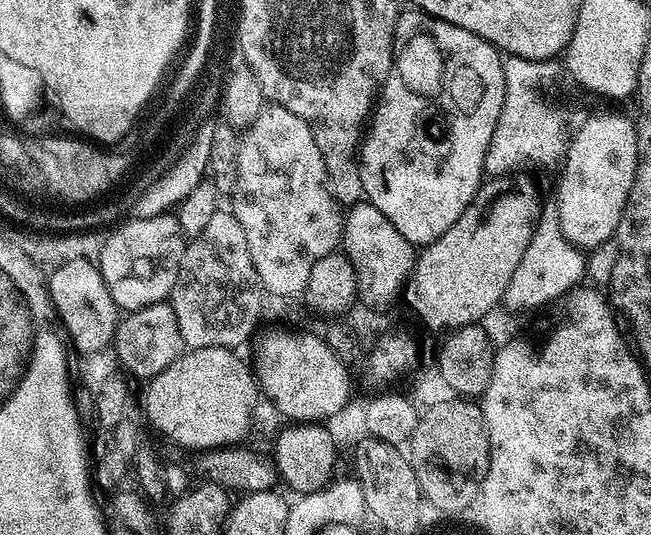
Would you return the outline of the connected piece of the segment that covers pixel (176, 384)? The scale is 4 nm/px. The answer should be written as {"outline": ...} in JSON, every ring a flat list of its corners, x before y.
{"outline":[[193,348,185,351,179,360,170,362,162,374,147,381,148,388,142,392,142,412,148,420,168,440,181,444,184,448,224,449,236,446,252,428,258,401,258,385,253,369,244,365,244,360,231,348]]}

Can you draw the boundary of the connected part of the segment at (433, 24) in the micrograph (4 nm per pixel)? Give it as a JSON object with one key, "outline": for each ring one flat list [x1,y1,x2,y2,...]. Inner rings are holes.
{"outline":[[427,14,417,15,416,28,417,32,405,42,399,45,398,51,394,56,394,67,388,79,384,81,379,93,378,99,374,104,374,111,370,116,370,123,366,128,366,135,363,137,358,153,360,161,360,173,362,174,362,190,364,191,363,199,374,205,406,238,413,246,423,246,434,242,470,206,470,202,476,197,476,191,479,190,482,181,485,179,484,159,486,150,490,146,490,138,494,138,494,126,498,126,498,114,502,114,502,98,504,97,504,61,500,49,496,48,490,42,486,42,478,34,470,30,462,30,445,20,437,20]]}

